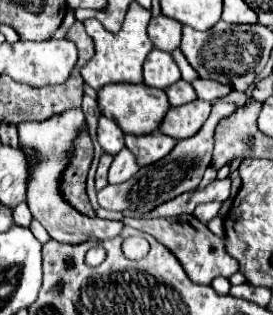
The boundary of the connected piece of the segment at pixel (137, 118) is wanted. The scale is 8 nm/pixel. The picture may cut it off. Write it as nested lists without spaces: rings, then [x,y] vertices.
[[[116,83],[116,85],[104,85],[98,91],[98,107],[100,111],[114,119],[124,133],[132,133],[132,135],[148,135],[158,131],[160,127],[160,119],[164,119],[166,111],[170,109],[170,103],[166,101],[168,97],[164,95],[162,89],[152,89],[144,83],[140,85],[128,85],[128,83]]]

